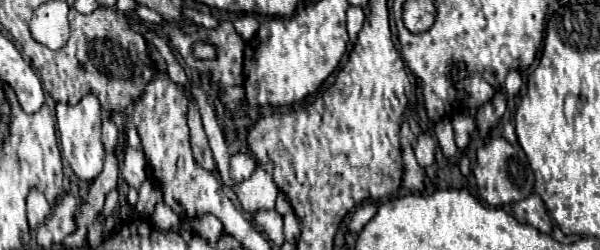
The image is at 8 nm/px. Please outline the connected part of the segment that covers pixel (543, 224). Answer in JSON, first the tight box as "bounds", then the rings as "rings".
{"bounds":[514,194,552,234],"rings":[[[532,194],[526,200],[516,202],[514,216],[520,224],[528,224],[528,226],[538,228],[544,234],[552,234],[552,220],[550,220],[546,206],[542,204],[542,198],[538,194]]]}

